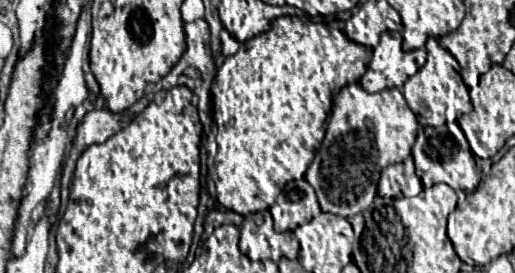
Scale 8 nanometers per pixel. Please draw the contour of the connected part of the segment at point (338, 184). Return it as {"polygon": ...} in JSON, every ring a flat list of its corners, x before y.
{"polygon":[[359,83,343,87,333,99,325,139,305,173,307,183,317,193,321,211,349,219,369,209,381,171,411,155,417,129,417,115,407,107,399,89,367,93]]}

